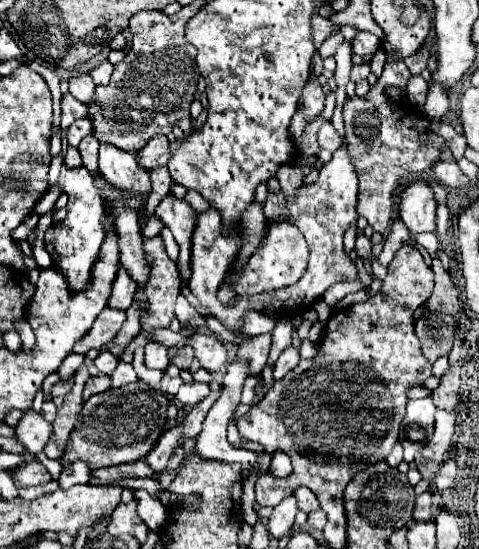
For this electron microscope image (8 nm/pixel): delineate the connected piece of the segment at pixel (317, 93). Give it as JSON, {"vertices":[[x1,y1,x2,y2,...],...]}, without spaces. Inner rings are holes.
{"vertices":[[316,78,308,80,308,84,304,86,302,98,300,98,300,110,304,112,306,120,314,120,324,108,324,92,322,86]]}

